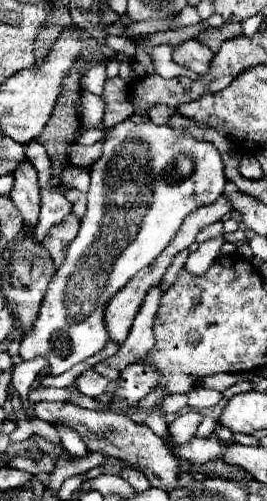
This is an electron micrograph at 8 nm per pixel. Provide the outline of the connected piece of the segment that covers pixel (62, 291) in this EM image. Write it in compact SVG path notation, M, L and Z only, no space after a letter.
M122 121L104 141L102 157L90 167L88 209L80 223L76 239L70 241L62 265L56 269L42 299L32 331L20 343L24 361L44 357L50 374L58 376L76 363L100 353L108 343L104 311L110 299L144 267L148 267L174 239L182 221L198 207L214 203L226 185L220 153L208 141L196 141L190 135L176 133L166 125Z

